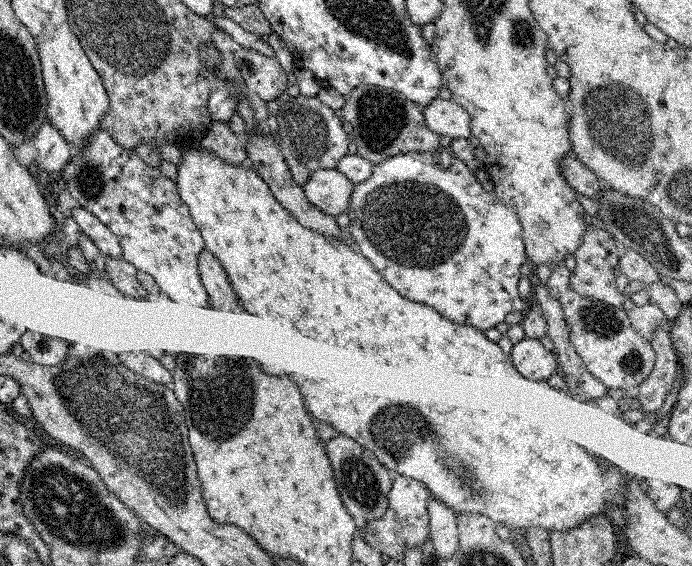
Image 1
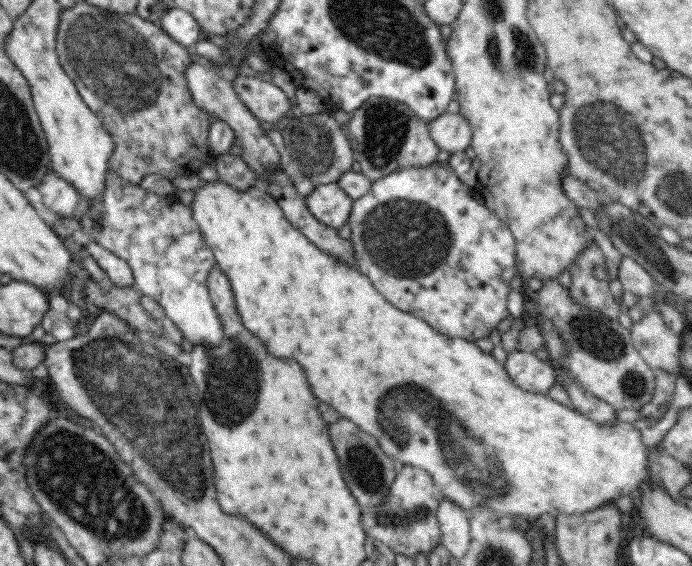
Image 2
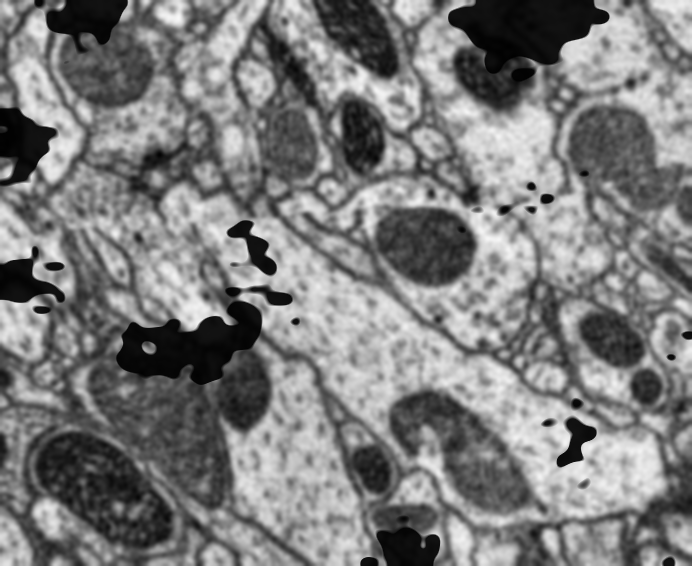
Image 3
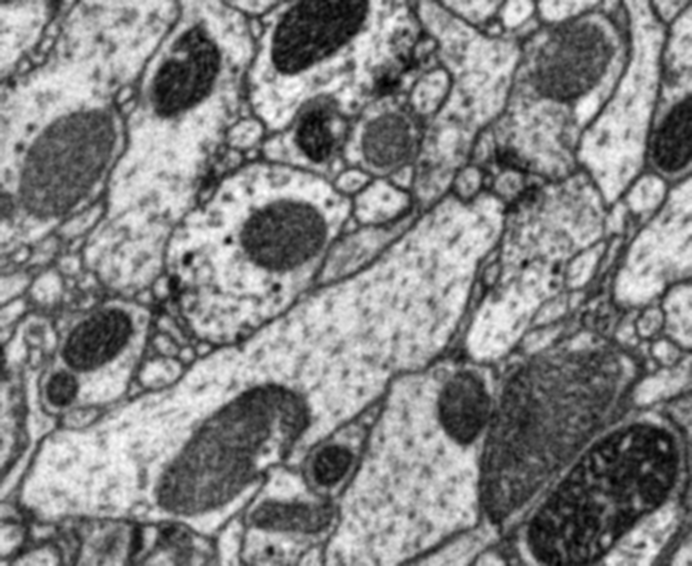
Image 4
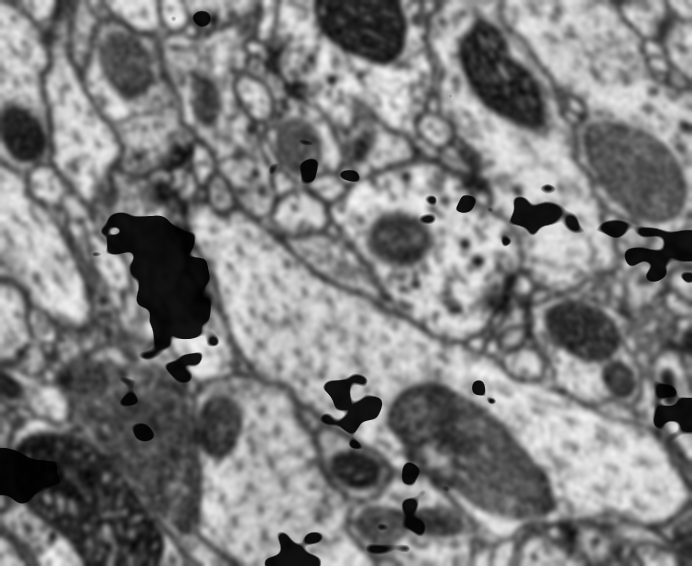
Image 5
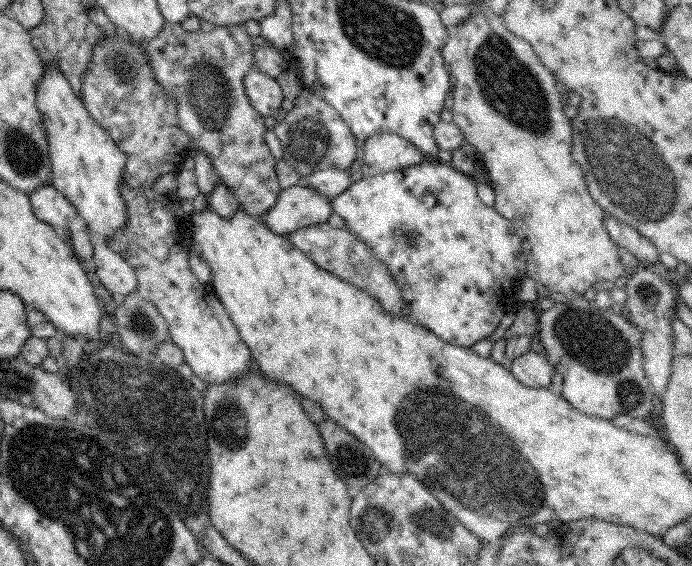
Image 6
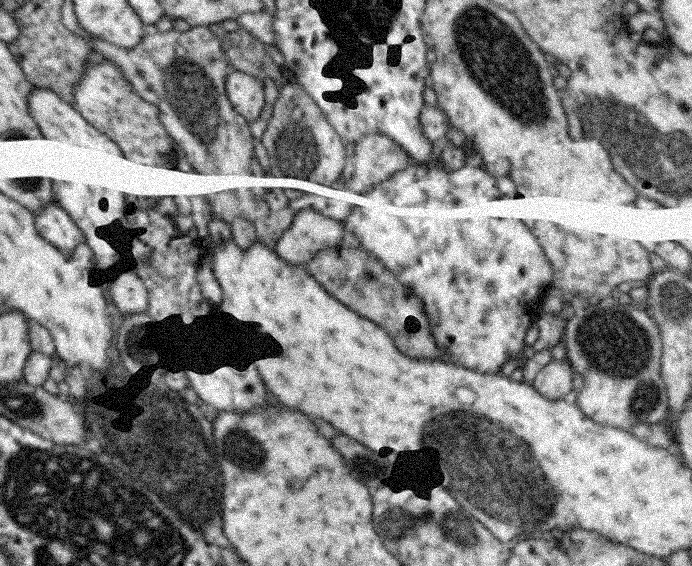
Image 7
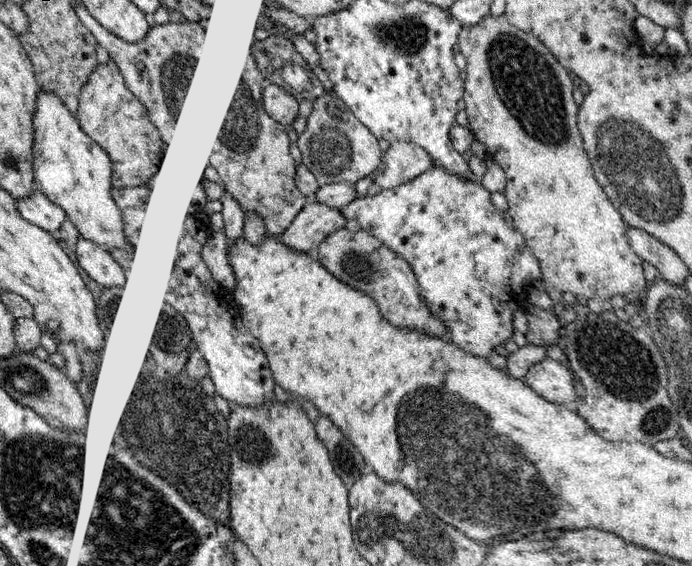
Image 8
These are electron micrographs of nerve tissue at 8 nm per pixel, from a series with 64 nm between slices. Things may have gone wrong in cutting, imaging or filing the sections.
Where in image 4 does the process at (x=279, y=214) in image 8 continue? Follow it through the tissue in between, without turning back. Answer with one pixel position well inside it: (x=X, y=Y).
(x=482, y=68)

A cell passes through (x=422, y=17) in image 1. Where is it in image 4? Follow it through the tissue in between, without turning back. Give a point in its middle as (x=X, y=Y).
(x=253, y=0)

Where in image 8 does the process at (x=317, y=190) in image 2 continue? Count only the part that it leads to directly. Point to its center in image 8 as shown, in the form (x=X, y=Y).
(x=306, y=232)

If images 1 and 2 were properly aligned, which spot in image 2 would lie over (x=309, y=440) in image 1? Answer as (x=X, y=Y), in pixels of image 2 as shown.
(x=314, y=424)

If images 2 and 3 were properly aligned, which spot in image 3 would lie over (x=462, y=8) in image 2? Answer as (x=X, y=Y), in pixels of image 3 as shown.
(x=424, y=18)

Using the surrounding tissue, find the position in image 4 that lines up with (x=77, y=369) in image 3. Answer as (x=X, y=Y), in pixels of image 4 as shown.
(x=638, y=351)

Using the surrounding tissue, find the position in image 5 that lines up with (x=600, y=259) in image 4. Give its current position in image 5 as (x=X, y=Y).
(x=88, y=250)

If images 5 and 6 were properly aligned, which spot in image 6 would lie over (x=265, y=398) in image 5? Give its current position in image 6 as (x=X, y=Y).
(x=272, y=389)

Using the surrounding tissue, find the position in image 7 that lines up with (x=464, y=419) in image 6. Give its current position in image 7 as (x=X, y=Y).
(x=484, y=433)

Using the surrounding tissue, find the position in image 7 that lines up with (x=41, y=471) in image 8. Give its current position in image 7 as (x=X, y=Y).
(x=45, y=482)

